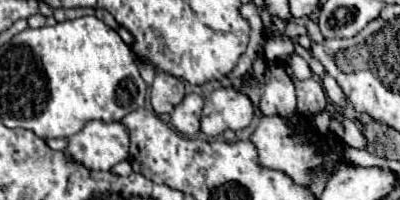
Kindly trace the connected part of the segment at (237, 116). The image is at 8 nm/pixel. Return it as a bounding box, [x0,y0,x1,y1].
[200,86,254,136]

